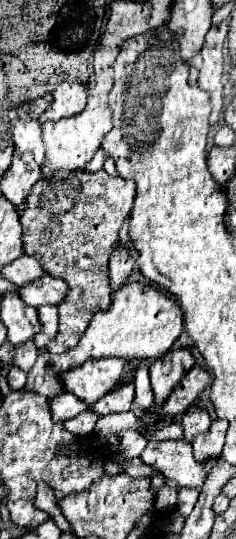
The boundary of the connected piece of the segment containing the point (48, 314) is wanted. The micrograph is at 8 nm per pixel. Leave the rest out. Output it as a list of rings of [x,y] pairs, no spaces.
[[[41,305],[37,309],[37,315],[41,319],[41,331],[37,331],[37,335],[33,335],[33,343],[37,347],[45,347],[57,335],[57,307]]]

